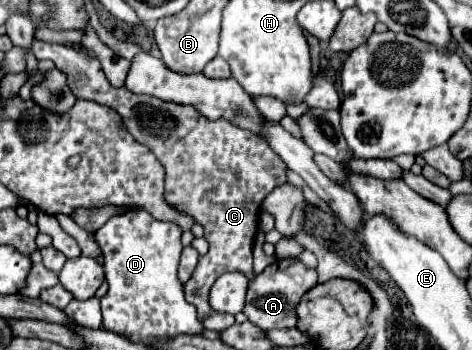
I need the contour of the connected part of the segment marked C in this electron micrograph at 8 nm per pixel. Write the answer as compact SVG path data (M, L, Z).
M33 38L31 44L31 54L37 60L53 60L57 64L59 70L63 70L69 76L69 88L73 90L73 94L77 98L83 100L93 100L99 104L105 104L109 108L113 108L115 112L121 114L129 134L143 146L151 148L157 156L157 160L163 164L165 168L165 198L167 204L171 204L173 208L177 208L179 212L191 216L197 224L201 224L205 228L205 240L209 242L209 252L205 256L199 258L199 264L193 272L193 276L189 278L189 282L185 284L185 298L197 308L199 318L203 322L205 328L209 330L225 330L231 324L235 324L233 316L223 316L215 310L211 310L211 306L207 304L207 296L209 290L213 286L213 282L225 274L225 272L243 272L249 280L255 278L253 272L253 244L255 244L255 236L259 230L259 212L261 212L261 202L265 200L265 196L275 188L287 182L285 178L285 164L283 160L279 160L279 156L275 156L275 152L271 152L271 148L267 146L267 142L257 136L255 132L247 132L235 124L231 124L229 120L207 120L207 116L203 116L197 108L185 106L185 104L171 104L171 102L163 102L155 96L147 96L147 94L135 94L131 90L123 88L113 88L109 84L109 80L105 78L99 60L89 58L89 56L81 56L79 52L65 48L63 44L53 44L53 42L43 42Z

